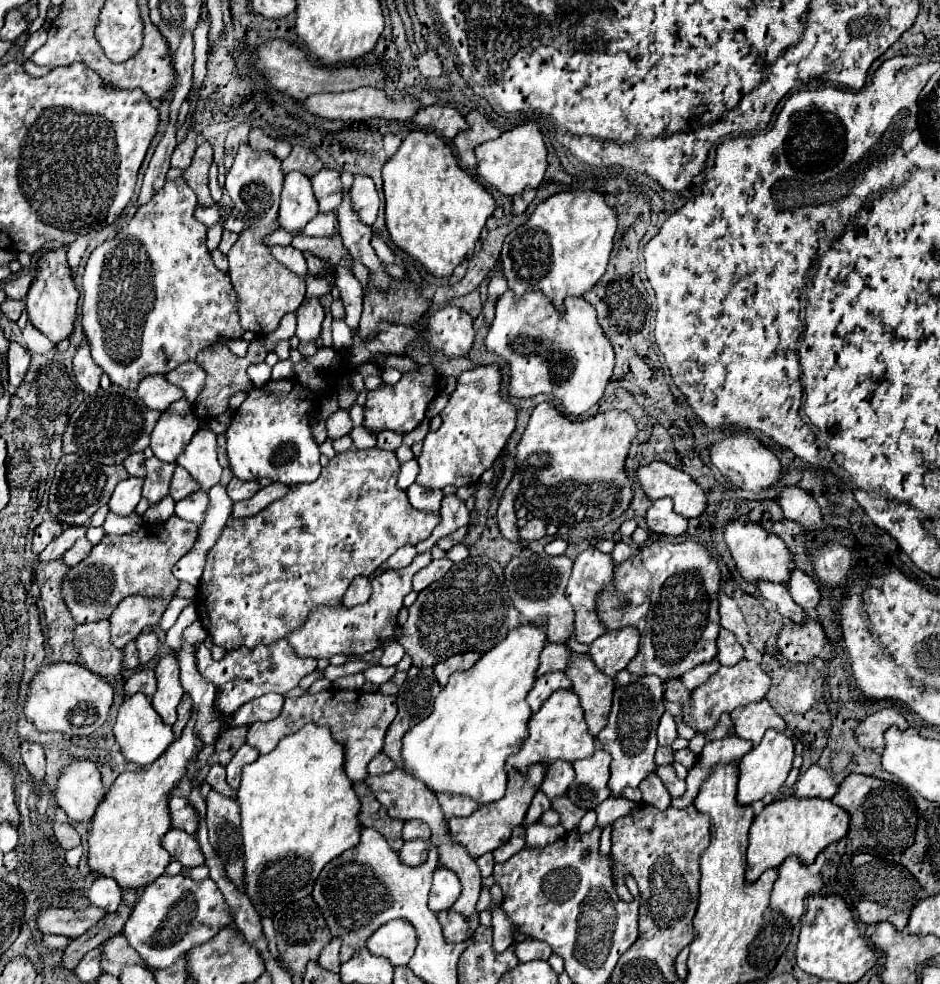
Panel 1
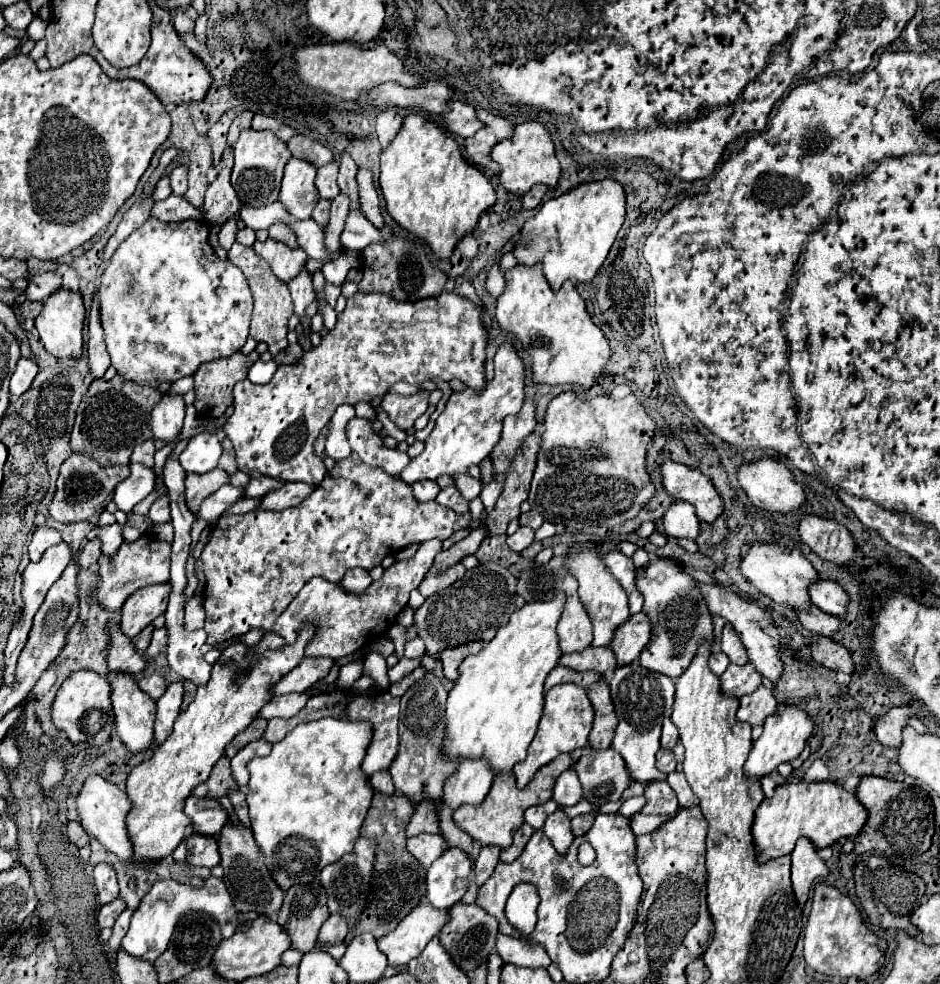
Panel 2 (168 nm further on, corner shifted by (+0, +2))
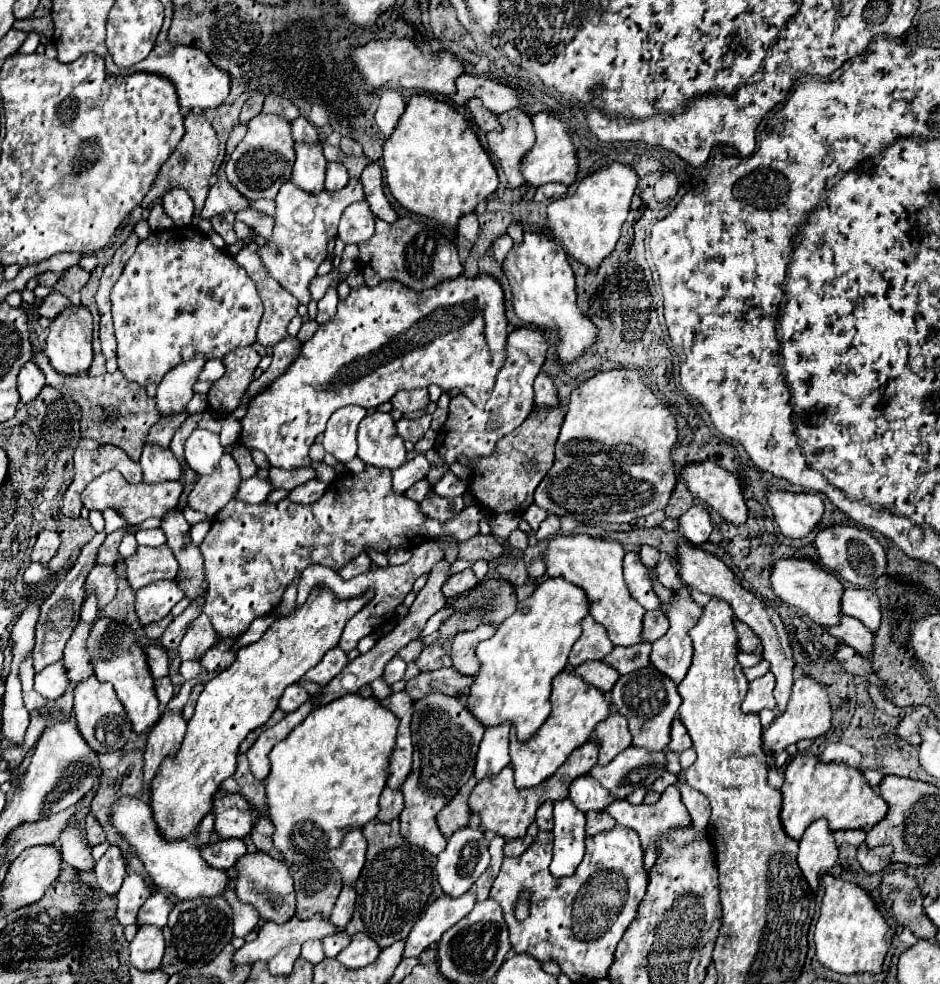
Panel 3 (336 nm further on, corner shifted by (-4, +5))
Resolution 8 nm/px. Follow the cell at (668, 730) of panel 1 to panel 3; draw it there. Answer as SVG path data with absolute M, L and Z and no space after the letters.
M677 717L677 719L673 721L673 727L671 727L671 743L667 745L667 749L669 749L669 751L675 751L675 753L681 753L681 751L689 749L691 745L693 745L693 743L691 743L691 737L689 737L685 725L681 723L681 719Z

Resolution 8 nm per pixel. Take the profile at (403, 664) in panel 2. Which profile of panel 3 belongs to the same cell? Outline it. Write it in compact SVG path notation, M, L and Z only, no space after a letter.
M429 645L421 653L421 659L417 661L417 665L421 671L435 671L435 669L443 669L443 667L453 667L453 661L441 645Z

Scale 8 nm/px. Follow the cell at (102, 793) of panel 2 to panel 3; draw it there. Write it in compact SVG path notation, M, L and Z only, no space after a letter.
M121 797L113 805L113 825L117 831L123 833L123 837L131 843L137 857L143 861L149 877L159 889L169 891L179 901L185 899L203 899L203 897L219 897L225 893L225 889L231 885L231 879L225 871L213 869L203 857L197 845L191 845L187 839L167 841L153 819L153 811L147 803L143 803L137 797Z

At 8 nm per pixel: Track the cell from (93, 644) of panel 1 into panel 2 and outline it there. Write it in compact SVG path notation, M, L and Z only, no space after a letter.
M109 620L107 624L109 632L109 646L107 646L107 666L111 672L129 672L137 674L145 668L145 658L137 654L135 646L129 638L125 638L119 630L119 624L115 620Z

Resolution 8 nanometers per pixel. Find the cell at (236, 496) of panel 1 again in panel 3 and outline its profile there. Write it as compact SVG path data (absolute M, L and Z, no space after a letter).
M271 467L271 475L269 475L271 483L275 485L275 489L283 487L287 491L311 481L311 479L317 479L317 471L313 467L297 467L297 469L277 469L277 467Z

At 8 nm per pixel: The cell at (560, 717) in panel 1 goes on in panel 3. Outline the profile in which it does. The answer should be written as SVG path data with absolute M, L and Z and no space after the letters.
M561 671L553 679L551 705L553 705L551 715L539 727L539 731L535 735L531 735L531 739L527 743L521 743L517 739L515 728L511 726L509 754L511 765L515 769L515 783L521 789L523 787L535 787L535 785L543 783L547 777L551 777L557 771L557 767L561 767L567 761L571 751L575 751L577 747L581 747L583 743L589 741L597 723L607 719L609 709L611 709L603 691L599 691L593 685L587 685L579 675L575 675L571 671Z

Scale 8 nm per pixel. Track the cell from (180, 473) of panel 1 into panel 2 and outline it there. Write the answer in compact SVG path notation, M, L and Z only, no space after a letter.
M215 468L207 474L193 474L189 472L185 476L185 500L191 512L197 512L197 506L201 504L201 498L207 498L217 490L219 486L227 484L227 474L221 468Z

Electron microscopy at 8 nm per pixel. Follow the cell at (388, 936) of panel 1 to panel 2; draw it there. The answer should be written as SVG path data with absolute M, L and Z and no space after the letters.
M429 904L417 906L399 922L393 932L381 936L377 946L389 958L391 966L409 964L409 960L417 958L425 944L439 934L445 922L447 910L433 910Z

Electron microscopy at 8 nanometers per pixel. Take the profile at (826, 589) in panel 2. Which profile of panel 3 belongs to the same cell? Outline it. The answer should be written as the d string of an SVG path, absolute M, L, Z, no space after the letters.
M847 589L845 601L841 601L841 609L845 615L859 619L865 623L873 633L879 629L881 623L881 603L875 591L869 589Z

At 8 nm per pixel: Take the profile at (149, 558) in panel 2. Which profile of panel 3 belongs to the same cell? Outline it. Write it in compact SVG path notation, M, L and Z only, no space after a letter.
M167 545L139 547L137 553L125 559L129 585L137 591L159 579L175 579L179 563Z

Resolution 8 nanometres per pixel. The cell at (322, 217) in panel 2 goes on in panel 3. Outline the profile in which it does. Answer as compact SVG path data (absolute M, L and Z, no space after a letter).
M349 179L349 183L343 189L327 191L313 195L291 181L283 183L279 189L279 195L275 197L275 227L273 235L267 239L265 247L259 247L259 259L263 261L267 273L281 283L291 295L299 299L299 303L307 305L311 301L309 295L309 281L317 275L317 267L327 259L327 243L337 237L337 223L343 213L343 209L351 203L363 201L363 185L359 179Z

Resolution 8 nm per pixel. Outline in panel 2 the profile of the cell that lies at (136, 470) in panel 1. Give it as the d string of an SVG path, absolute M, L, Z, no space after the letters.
M147 440L139 446L135 446L133 454L131 454L131 464L139 462L147 468L153 468L153 454L155 454L155 446L153 446L153 440Z

